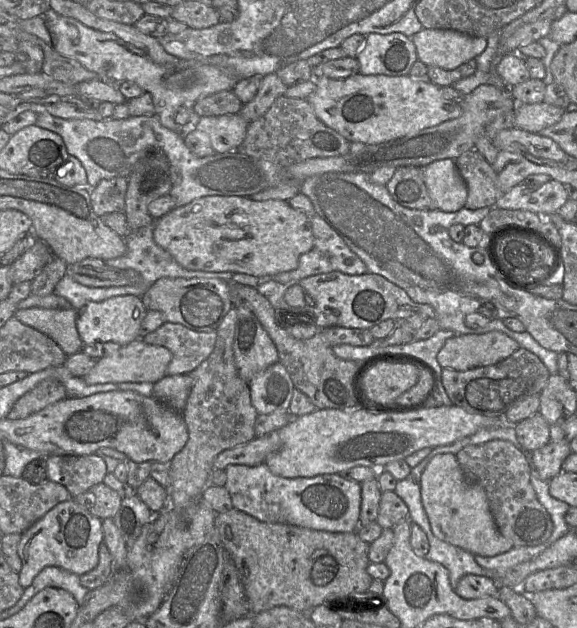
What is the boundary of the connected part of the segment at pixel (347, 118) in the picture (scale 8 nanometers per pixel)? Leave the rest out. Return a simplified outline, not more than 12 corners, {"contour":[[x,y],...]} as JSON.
{"contour":[[408,75],[322,76],[307,98],[350,142],[379,144],[458,118]]}

